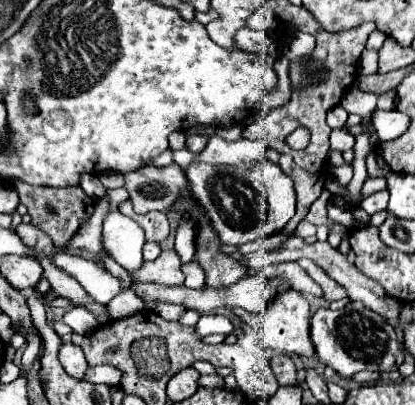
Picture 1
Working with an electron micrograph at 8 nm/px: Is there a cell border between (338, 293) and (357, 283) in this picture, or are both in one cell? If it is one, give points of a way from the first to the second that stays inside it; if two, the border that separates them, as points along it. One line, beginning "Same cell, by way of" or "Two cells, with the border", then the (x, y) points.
Two cells, with the border (297, 260), (301, 258), (313, 260), (317, 266), (320, 266), (337, 284), (340, 284), (346, 290), (347, 297)

